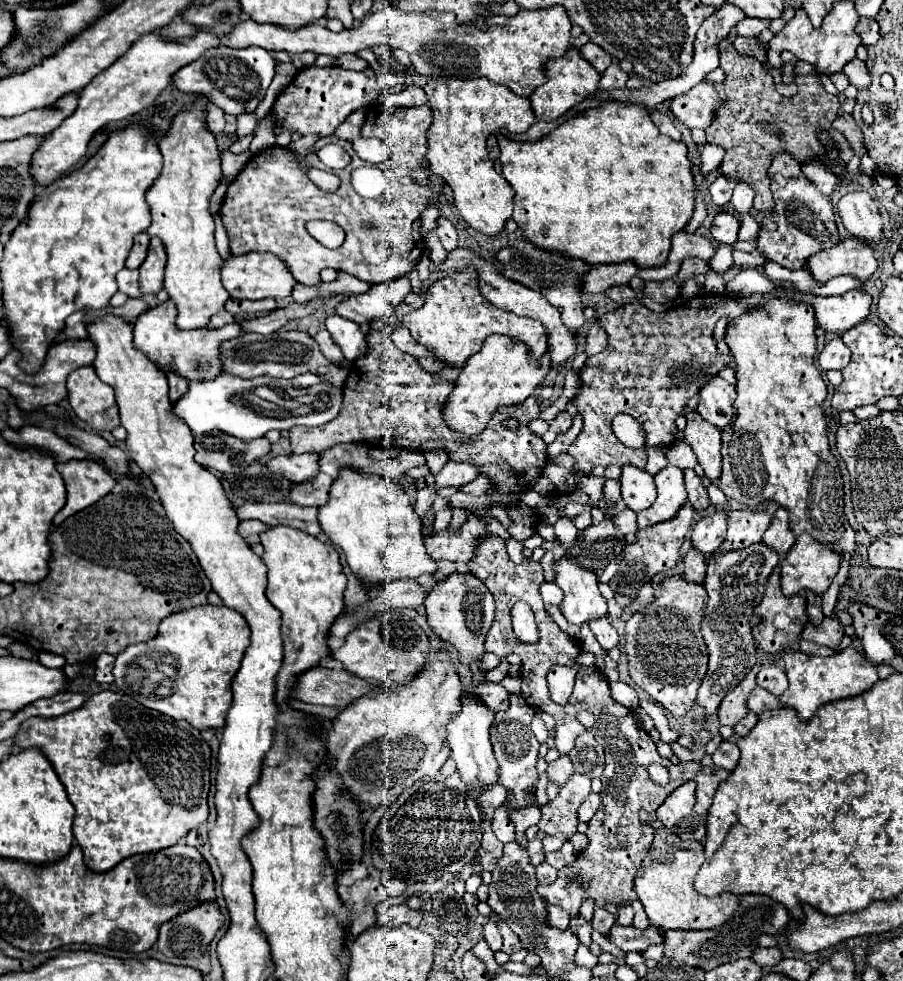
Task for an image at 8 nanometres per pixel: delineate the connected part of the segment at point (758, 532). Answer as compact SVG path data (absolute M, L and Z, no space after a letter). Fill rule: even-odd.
M730 510L728 512L728 532L720 550L738 550L762 540L772 514L766 510Z

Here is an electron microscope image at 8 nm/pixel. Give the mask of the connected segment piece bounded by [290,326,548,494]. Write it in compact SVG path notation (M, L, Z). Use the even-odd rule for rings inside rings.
M386 326L382 332L370 332L366 336L366 342L366 354L352 364L352 372L348 374L342 410L336 420L330 420L328 424L316 428L290 428L294 454L322 452L342 442L368 442L376 446L400 446L412 450L416 438L416 448L440 448L450 456L450 460L476 466L482 476L494 482L494 488L500 494L524 492L536 478L540 478L548 454L544 440L528 428L528 422L538 418L540 414L534 396L530 396L524 404L516 404L516 408L500 410L500 414L492 416L484 432L476 436L464 436L462 432L452 432L452 428L448 428L444 420L444 404L452 394L452 382L438 380L438 376L426 372L414 356L398 350L392 342L390 326ZM392 372L396 374L392 376ZM510 416L520 420L520 428L502 428L500 420Z

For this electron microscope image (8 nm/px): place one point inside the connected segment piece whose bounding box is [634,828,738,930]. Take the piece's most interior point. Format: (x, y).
(664, 884)

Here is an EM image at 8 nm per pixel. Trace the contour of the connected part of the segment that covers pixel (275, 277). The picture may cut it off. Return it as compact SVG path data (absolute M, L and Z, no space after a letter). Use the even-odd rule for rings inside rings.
M248 252L242 256L230 254L228 260L222 260L220 266L222 286L224 290L238 300L262 300L262 298L288 298L296 280L286 270L284 262L276 258L274 254L262 254L262 252Z

